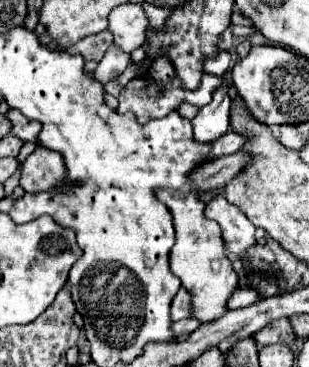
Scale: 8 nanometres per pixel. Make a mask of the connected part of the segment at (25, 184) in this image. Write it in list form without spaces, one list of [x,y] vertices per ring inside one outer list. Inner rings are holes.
[[[36,146],[36,150],[24,160],[20,186],[26,192],[42,192],[46,188],[54,188],[62,176],[62,156],[58,152]]]

